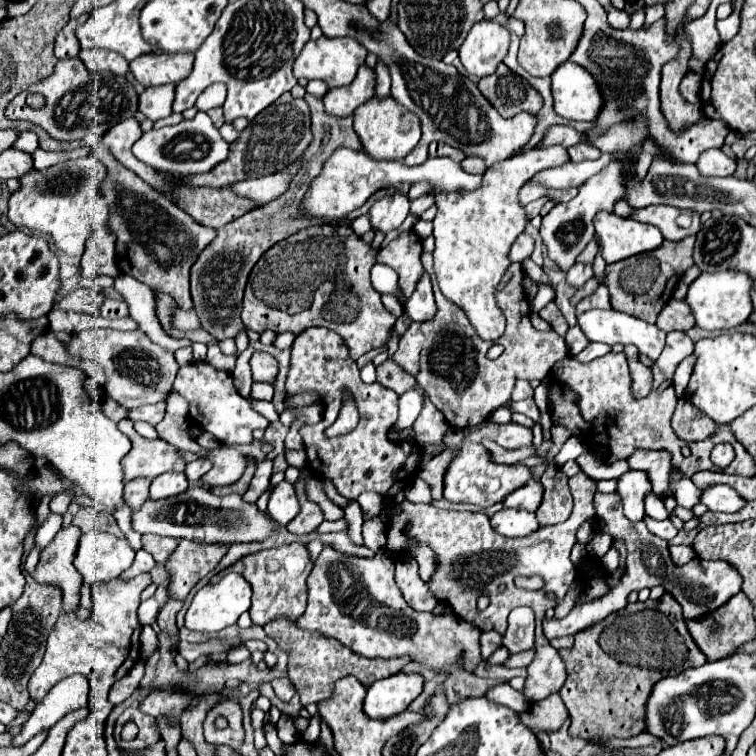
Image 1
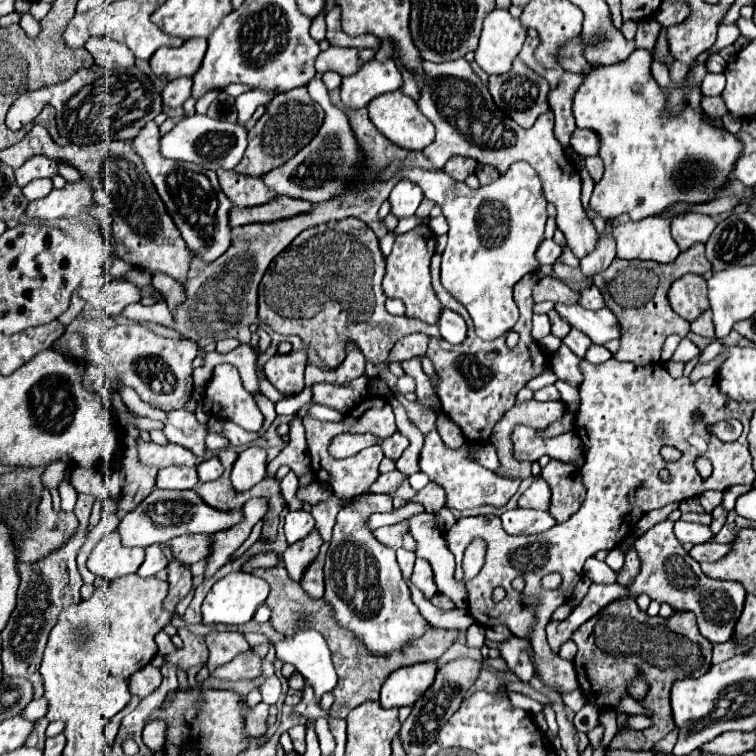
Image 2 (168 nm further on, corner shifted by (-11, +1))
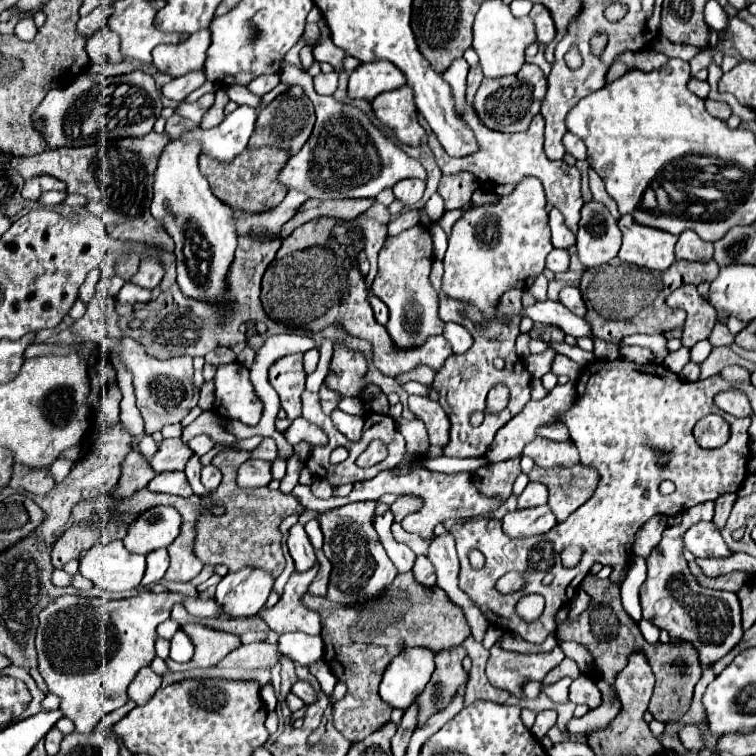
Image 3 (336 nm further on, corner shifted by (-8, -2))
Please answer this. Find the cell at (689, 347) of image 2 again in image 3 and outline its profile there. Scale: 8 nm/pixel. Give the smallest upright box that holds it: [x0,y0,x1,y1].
[663,347,689,373]

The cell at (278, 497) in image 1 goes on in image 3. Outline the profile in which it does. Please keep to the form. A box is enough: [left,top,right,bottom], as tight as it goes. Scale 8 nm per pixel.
[287,523,317,571]

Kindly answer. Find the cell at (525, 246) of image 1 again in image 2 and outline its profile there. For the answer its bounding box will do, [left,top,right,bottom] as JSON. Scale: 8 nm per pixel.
[536,240,562,266]

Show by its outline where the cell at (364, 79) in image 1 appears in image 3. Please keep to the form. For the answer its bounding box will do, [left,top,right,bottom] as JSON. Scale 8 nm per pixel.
[349,61,405,101]

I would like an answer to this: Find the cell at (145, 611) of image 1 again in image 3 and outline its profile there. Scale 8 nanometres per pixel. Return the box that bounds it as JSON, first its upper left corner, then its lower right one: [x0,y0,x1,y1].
[169,629,194,663]

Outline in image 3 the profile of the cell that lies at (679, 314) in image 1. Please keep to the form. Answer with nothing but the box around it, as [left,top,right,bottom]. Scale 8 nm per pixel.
[709,323,733,347]

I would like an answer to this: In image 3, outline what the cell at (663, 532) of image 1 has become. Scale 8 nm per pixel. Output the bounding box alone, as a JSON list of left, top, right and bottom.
[683,523,731,557]

